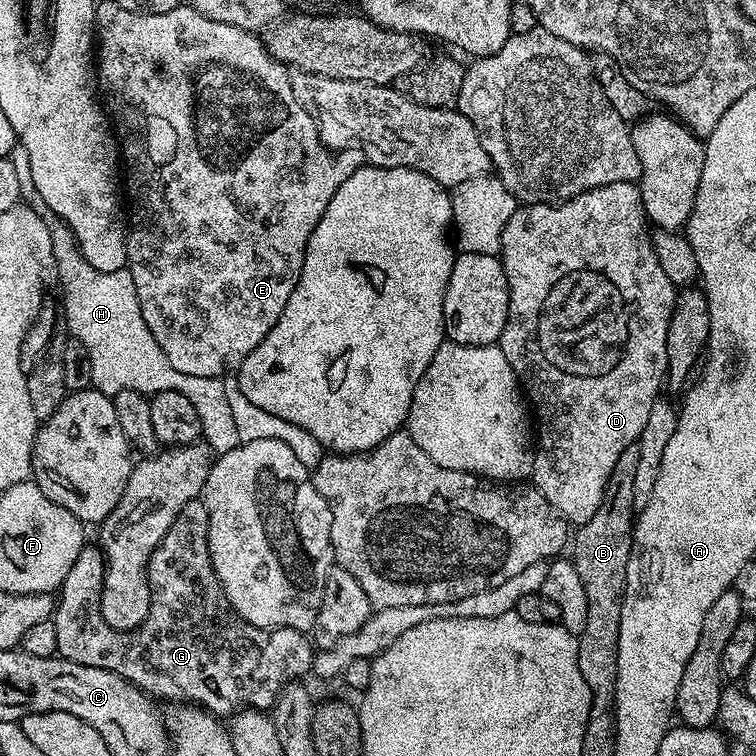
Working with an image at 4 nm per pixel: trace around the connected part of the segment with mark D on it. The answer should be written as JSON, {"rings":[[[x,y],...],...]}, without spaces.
{"rings":[[[610,182],[610,186],[598,186],[565,200],[562,204],[525,204],[517,207],[510,222],[506,222],[506,230],[502,230],[499,257],[508,283],[508,317],[498,347],[506,354],[506,362],[510,362],[521,389],[534,409],[535,423],[536,420],[540,423],[538,443],[532,457],[531,483],[543,494],[546,502],[550,502],[553,510],[572,526],[579,526],[594,518],[594,510],[598,510],[602,502],[608,479],[614,470],[614,462],[618,462],[618,457],[622,455],[622,450],[626,450],[626,446],[639,440],[642,426],[646,426],[646,418],[650,418],[650,406],[654,406],[666,384],[666,334],[670,330],[670,318],[676,305],[678,288],[670,282],[670,278],[666,278],[666,270],[662,270],[662,262],[658,262],[658,254],[652,245],[653,233],[648,232],[648,228],[650,229],[650,221],[644,213],[639,183]]]}

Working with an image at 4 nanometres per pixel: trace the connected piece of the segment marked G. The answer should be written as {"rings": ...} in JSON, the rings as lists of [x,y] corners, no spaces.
{"rings":[[[197,498],[186,502],[186,506],[182,506],[178,518],[174,518],[170,530],[166,530],[166,538],[162,538],[162,542],[158,542],[158,546],[150,558],[147,569],[150,592],[149,613],[136,629],[130,632],[116,632],[107,625],[106,619],[100,613],[100,590],[103,588],[104,554],[100,551],[99,547],[96,546],[85,546],[83,550],[80,551],[78,559],[74,562],[74,566],[70,566],[70,574],[66,574],[66,578],[60,583],[58,595],[55,597],[52,610],[51,622],[54,626],[54,638],[58,638],[56,650],[60,659],[78,662],[82,666],[98,666],[102,670],[110,670],[114,674],[126,678],[131,684],[135,684],[137,688],[141,688],[153,698],[159,698],[159,696],[161,696],[162,699],[168,700],[167,702],[194,704],[197,708],[203,708],[205,712],[210,712],[217,718],[231,717],[233,714],[245,708],[254,708],[257,710],[271,709],[272,705],[276,703],[278,694],[287,684],[295,684],[301,678],[304,678],[300,676],[305,675],[307,677],[309,673],[311,673],[314,644],[305,633],[294,630],[293,628],[259,628],[243,620],[230,606],[230,602],[218,582],[218,574],[214,570],[212,559],[210,558],[210,546],[208,545],[208,511],[206,510],[203,499]]]}

